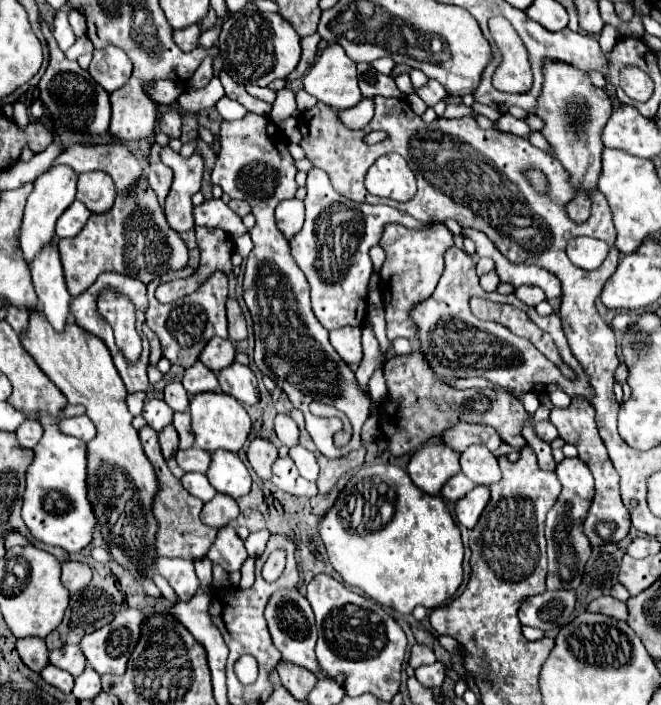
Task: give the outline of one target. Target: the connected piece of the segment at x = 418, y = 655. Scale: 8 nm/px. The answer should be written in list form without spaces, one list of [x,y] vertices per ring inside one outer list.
[[[424,644],[412,646],[412,654],[410,654],[410,666],[412,668],[424,666],[424,664],[434,664],[434,662],[436,662],[436,656],[428,646],[424,646]]]

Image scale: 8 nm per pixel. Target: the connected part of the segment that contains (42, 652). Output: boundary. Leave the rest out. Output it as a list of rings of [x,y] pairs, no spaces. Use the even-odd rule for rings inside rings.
[[[42,638],[16,640],[16,652],[22,662],[34,672],[40,672],[48,664],[48,648]]]

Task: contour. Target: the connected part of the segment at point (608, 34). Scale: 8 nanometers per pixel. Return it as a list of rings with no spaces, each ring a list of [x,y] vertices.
[[[604,24],[602,32],[600,32],[600,46],[602,46],[602,50],[606,50],[606,52],[612,50],[616,40],[618,40],[618,30],[614,26],[610,26],[610,24]]]

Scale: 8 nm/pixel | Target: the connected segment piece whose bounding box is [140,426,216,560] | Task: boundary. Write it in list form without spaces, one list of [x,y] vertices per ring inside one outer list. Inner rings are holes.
[[[144,426],[140,430],[140,440],[142,440],[142,448],[144,454],[148,456],[150,464],[154,466],[156,478],[158,478],[158,494],[154,496],[152,502],[152,510],[154,516],[158,520],[158,534],[156,534],[156,552],[158,556],[168,556],[168,558],[190,558],[190,560],[198,560],[204,558],[216,538],[216,530],[208,528],[202,524],[200,520],[200,510],[202,510],[202,502],[194,496],[190,496],[184,486],[180,484],[178,478],[172,476],[172,472],[166,466],[166,460],[160,452],[160,444],[158,444],[158,432],[152,430],[150,426]]]

